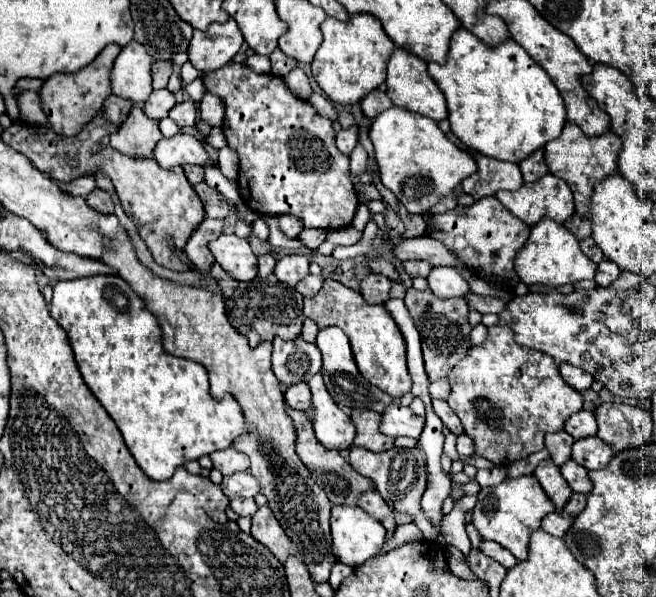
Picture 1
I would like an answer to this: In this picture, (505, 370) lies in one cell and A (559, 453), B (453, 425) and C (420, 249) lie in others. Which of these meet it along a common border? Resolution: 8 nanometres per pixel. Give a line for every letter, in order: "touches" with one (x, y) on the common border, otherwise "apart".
A: touches (550, 432)
B: touches (456, 415)
C: apart

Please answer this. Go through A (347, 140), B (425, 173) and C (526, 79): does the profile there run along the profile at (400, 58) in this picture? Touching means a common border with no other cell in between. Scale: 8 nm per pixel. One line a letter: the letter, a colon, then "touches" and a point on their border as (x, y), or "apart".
A: apart
B: touches (416, 112)
C: touches (438, 88)

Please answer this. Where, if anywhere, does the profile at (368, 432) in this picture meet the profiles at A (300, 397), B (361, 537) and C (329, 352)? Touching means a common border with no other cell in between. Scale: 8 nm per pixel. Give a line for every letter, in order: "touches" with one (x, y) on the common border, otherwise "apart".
A: apart
B: apart
C: touches (368, 408)

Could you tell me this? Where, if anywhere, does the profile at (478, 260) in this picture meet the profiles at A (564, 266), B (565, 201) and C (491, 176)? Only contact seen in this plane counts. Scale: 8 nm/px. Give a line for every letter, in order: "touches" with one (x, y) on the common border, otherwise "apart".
A: touches (518, 253)
B: touches (510, 212)
C: touches (485, 196)

